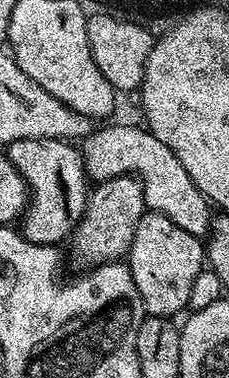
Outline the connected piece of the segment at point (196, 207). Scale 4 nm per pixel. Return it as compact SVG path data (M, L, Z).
M114 124L111 128L91 131L81 145L86 175L91 181L101 182L117 176L137 176L144 190L144 202L151 212L164 214L180 230L199 238L205 237L212 223L212 205L196 182L180 166L176 154L160 142L145 127L133 128L130 124Z

